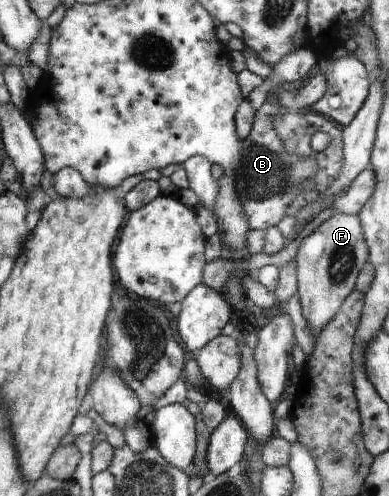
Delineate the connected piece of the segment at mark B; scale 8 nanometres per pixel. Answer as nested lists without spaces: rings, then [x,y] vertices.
[[[283,87],[274,88],[268,94],[263,106],[256,110],[251,132],[247,138],[241,141],[242,154],[239,157],[239,166],[233,172],[235,192],[239,196],[251,229],[264,231],[272,226],[278,226],[286,216],[293,198],[298,196],[299,182],[313,178],[319,170],[317,160],[313,156],[299,158],[299,156],[287,152],[282,139],[275,132],[274,123],[281,112],[281,106],[279,106],[281,102],[279,102],[277,94],[281,94],[283,91]]]

